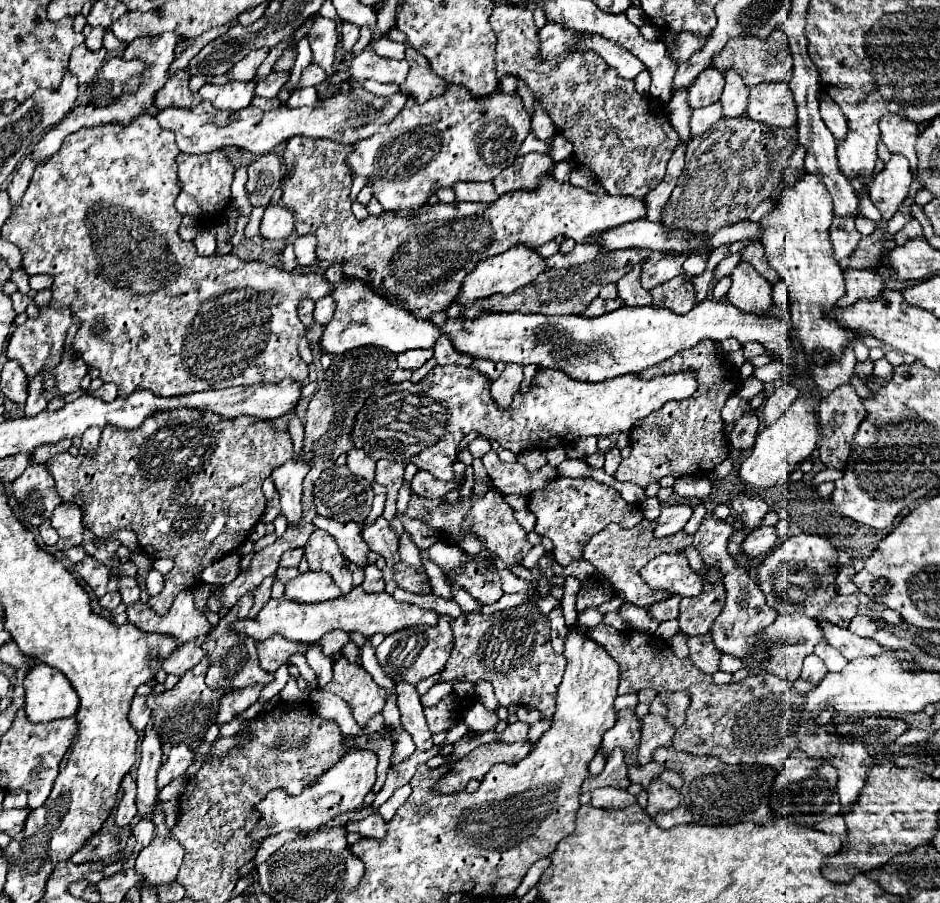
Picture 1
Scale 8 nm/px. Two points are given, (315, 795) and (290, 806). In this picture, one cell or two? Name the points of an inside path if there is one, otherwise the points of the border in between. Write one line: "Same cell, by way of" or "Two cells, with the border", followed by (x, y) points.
Same cell, by way of (302, 799)

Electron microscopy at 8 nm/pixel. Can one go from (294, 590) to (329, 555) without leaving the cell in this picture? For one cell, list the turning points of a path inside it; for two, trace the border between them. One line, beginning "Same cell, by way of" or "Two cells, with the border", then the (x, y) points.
Two cells, with the border (311, 570), (325, 572), (331, 575), (333, 581), (335, 582), (335, 585), (339, 587), (339, 589), (342, 591), (342, 594)

